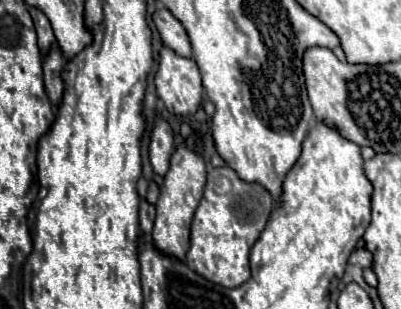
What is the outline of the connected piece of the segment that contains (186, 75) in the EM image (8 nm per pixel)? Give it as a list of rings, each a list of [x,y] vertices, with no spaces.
[[[162,46],[160,50],[154,84],[158,96],[172,114],[194,114],[202,102],[202,78],[196,62],[178,56],[168,46]]]

